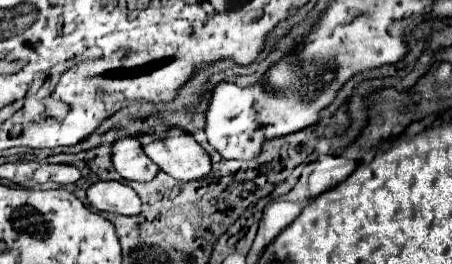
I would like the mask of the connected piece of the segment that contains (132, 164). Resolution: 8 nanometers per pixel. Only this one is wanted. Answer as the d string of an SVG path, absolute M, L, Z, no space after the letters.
M123 137L113 145L113 165L127 181L153 181L159 167L143 153L143 147L133 137Z

